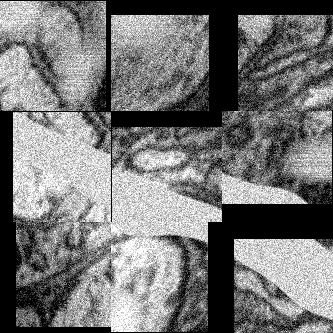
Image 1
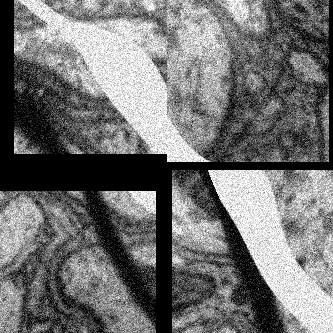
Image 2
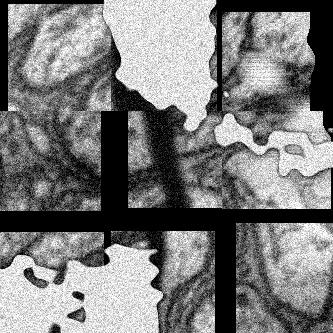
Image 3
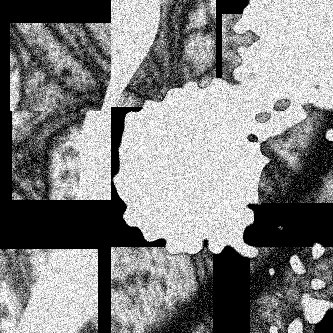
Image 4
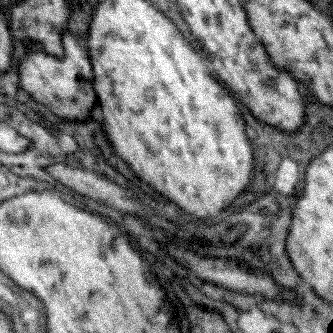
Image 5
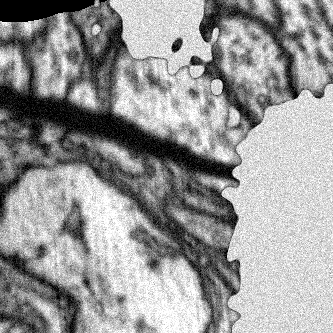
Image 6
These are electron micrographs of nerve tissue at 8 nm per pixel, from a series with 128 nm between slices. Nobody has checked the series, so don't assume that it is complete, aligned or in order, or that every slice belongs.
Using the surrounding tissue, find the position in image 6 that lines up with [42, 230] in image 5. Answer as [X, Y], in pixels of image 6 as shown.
[83, 219]

